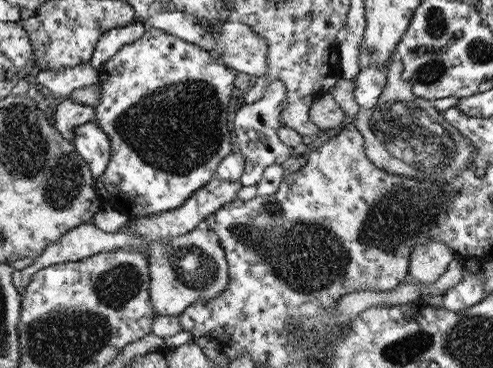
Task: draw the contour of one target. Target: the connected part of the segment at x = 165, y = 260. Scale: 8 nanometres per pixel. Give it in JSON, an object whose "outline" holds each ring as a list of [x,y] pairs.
{"outline":[[[203,225],[169,241],[152,241],[147,254],[150,264],[150,302],[159,316],[180,316],[198,300],[210,302],[224,294],[229,274],[224,249],[218,235]]]}

